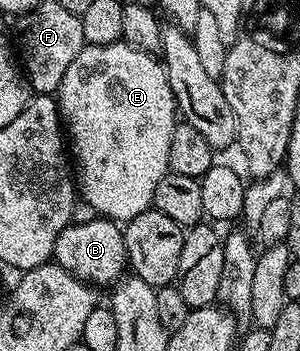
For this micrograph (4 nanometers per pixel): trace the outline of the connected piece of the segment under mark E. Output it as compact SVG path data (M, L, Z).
M118 41L111 45L97 45L92 49L86 49L79 53L71 65L67 65L67 73L63 73L63 81L59 85L57 94L57 109L61 113L61 122L67 132L67 143L71 148L71 163L75 168L75 187L84 202L95 205L98 216L114 221L128 221L139 217L141 211L150 210L151 196L155 193L155 185L158 179L167 174L167 157L171 153L171 133L179 122L177 102L171 93L171 85L165 82L165 68L159 65L156 58L151 57L150 52L140 51L124 41Z

